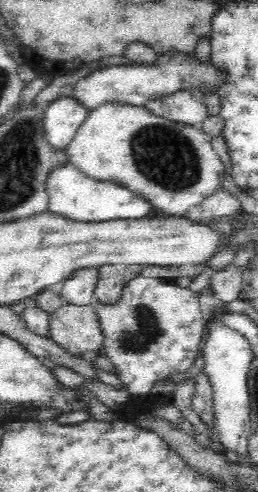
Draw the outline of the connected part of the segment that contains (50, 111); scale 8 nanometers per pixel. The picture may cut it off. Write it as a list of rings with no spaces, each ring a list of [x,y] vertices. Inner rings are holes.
[[[61,96],[46,104],[41,119],[45,142],[54,151],[65,150],[73,140],[78,126],[84,121],[88,109],[71,97]]]

